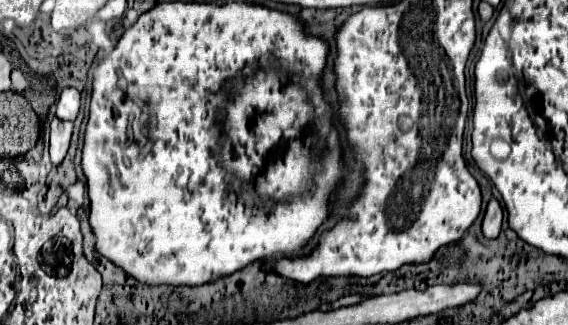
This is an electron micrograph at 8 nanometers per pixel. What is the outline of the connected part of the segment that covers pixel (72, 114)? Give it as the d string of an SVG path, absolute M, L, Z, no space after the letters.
M64 89L56 105L56 117L64 121L74 121L80 109L80 93L76 89Z

